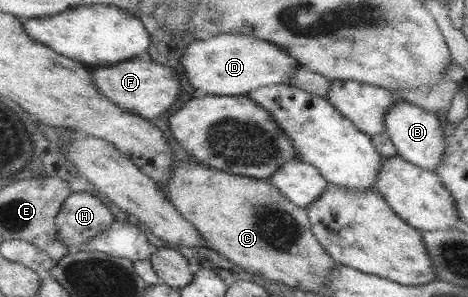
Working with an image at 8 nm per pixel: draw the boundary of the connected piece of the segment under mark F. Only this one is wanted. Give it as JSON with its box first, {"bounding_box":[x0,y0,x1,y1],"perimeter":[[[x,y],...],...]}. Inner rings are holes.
{"bounding_box":[90,62,182,119],"perimeter":[[[119,62],[109,67],[90,67],[94,69],[95,85],[102,90],[108,98],[111,98],[118,106],[131,110],[134,114],[151,119],[154,116],[164,114],[174,106],[178,100],[178,94],[182,92],[180,74],[168,66],[156,64],[156,62]]]}

